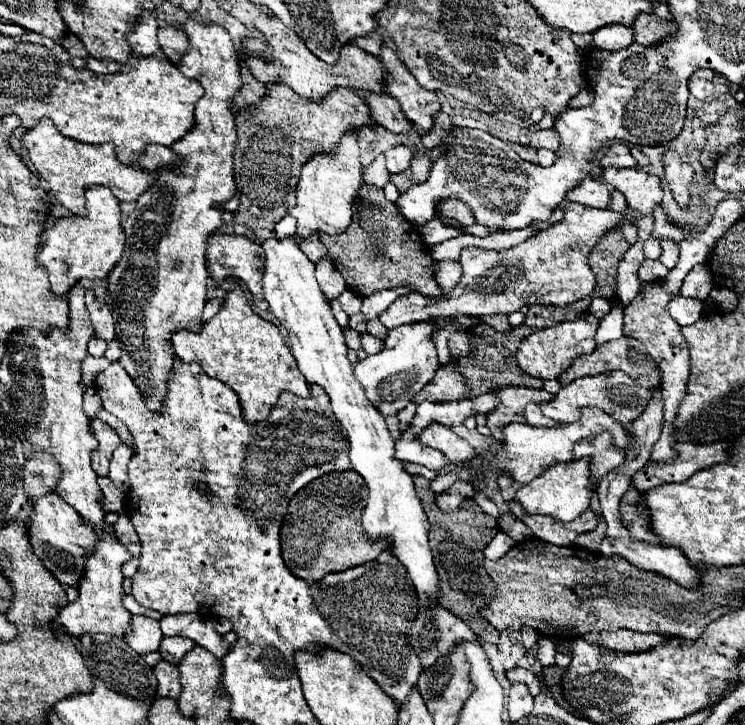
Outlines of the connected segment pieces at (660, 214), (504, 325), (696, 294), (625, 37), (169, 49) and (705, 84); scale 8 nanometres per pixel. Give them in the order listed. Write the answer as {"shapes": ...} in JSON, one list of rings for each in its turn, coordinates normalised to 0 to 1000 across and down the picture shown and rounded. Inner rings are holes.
{"shapes":[[[[881,284],[881,290],[878,290],[878,301],[881,301],[878,320],[875,320],[878,328],[883,328],[883,331],[889,331],[889,328],[899,328],[899,331],[905,331],[905,334],[918,331],[918,320],[913,320],[905,309],[899,309],[899,306],[891,301],[891,290],[889,290],[889,284]]],[[[671,433],[671,436],[652,436],[652,439],[644,439],[644,436],[642,436],[642,441],[650,444],[650,447],[655,447],[655,450],[660,450],[660,452],[668,455],[668,458],[679,458],[679,455],[687,452],[679,433]]],[[[937,364],[921,378],[915,397],[913,397],[913,408],[932,411],[932,414],[948,414],[956,397],[958,397],[958,389],[956,389],[956,375],[950,364]]],[[[808,36],[797,47],[797,63],[808,69],[832,69],[851,58],[848,41],[840,36]]],[[[223,33],[223,36],[215,36],[212,39],[212,52],[215,52],[215,63],[220,69],[220,74],[234,86],[239,88],[242,86],[242,77],[247,74],[247,69],[252,66],[252,52],[250,47],[231,36],[231,33]]],[[[929,105],[926,113],[923,113],[923,121],[926,121],[926,130],[934,132],[937,138],[950,138],[950,135],[958,132],[958,116],[956,116],[956,110],[942,110],[942,108]]]]}

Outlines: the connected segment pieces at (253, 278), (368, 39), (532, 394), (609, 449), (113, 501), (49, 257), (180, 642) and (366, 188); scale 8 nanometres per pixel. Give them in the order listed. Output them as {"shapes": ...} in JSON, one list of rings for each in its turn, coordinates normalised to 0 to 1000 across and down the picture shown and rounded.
{"shapes":[[[[285,323],[279,331],[279,342],[277,342],[277,359],[279,359],[279,378],[295,389],[303,381],[314,381],[328,386],[328,392],[333,394],[333,400],[338,403],[341,419],[349,428],[360,428],[357,414],[352,411],[352,372],[354,372],[354,350],[352,350],[352,339],[336,334],[333,328],[325,328],[319,323]]],[[[499,41],[494,50],[486,50],[486,52],[475,52],[475,61],[486,69],[491,69],[494,74],[507,74],[510,72],[510,63],[513,63],[513,52],[505,41]]],[[[671,532],[658,538],[660,543],[668,543],[671,557],[652,571],[655,577],[655,590],[660,596],[663,604],[671,601],[671,590],[687,582],[703,582],[703,563],[709,554],[733,554],[741,552],[744,546],[738,541],[733,541],[730,535],[719,538],[719,535],[703,535],[703,532]]],[[[811,599],[808,601],[797,601],[792,607],[776,610],[770,615],[770,632],[795,632],[792,640],[792,668],[795,668],[795,687],[792,687],[792,703],[800,706],[800,712],[808,712],[805,706],[805,692],[803,692],[803,665],[811,654],[816,654],[819,648],[830,646],[838,632],[840,623],[835,618],[827,618],[821,612],[811,612]]],[[[132,659],[132,668],[137,673],[137,695],[142,706],[164,706],[166,703],[166,692],[169,692],[169,681],[164,681],[150,665],[148,659]]],[[[126,257],[123,265],[115,268],[115,298],[94,298],[72,306],[67,317],[56,323],[56,339],[51,342],[51,364],[62,367],[67,375],[67,397],[78,408],[89,408],[89,403],[107,383],[142,383],[142,378],[153,370],[166,348],[166,323],[164,323],[164,290],[158,273],[148,265],[145,257]]],[[[234,877],[234,880],[220,880],[217,888],[215,888],[215,902],[220,910],[228,910],[234,916],[239,916],[244,910],[244,905],[255,897],[260,897],[266,888],[255,880],[242,880],[242,877]]],[[[486,254],[475,276],[472,309],[454,326],[430,323],[432,337],[440,342],[440,356],[448,370],[462,381],[467,397],[481,408],[497,408],[515,397],[556,394],[569,408],[591,408],[591,394],[583,389],[583,359],[574,339],[566,334],[556,309],[534,292],[534,284],[515,273],[507,257]]]]}

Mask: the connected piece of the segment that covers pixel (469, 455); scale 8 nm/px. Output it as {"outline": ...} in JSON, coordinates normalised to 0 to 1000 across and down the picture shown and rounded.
{"outline":[[[580,582],[577,588],[572,588],[561,607],[577,618],[585,618],[591,621],[596,629],[601,629],[604,637],[628,637],[639,629],[636,618],[617,601],[612,601],[604,590],[588,585],[588,582]]]}

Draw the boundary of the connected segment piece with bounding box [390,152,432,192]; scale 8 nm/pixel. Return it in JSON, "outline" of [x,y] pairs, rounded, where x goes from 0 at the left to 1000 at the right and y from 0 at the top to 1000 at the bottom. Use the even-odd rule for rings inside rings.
{"outline":[[[558,210],[556,218],[553,218],[550,232],[537,237],[537,240],[526,240],[523,251],[529,251],[529,257],[537,265],[545,265],[550,257],[556,257],[561,251],[572,251],[572,246],[577,243],[577,229],[580,229],[580,221],[572,212]]]}

